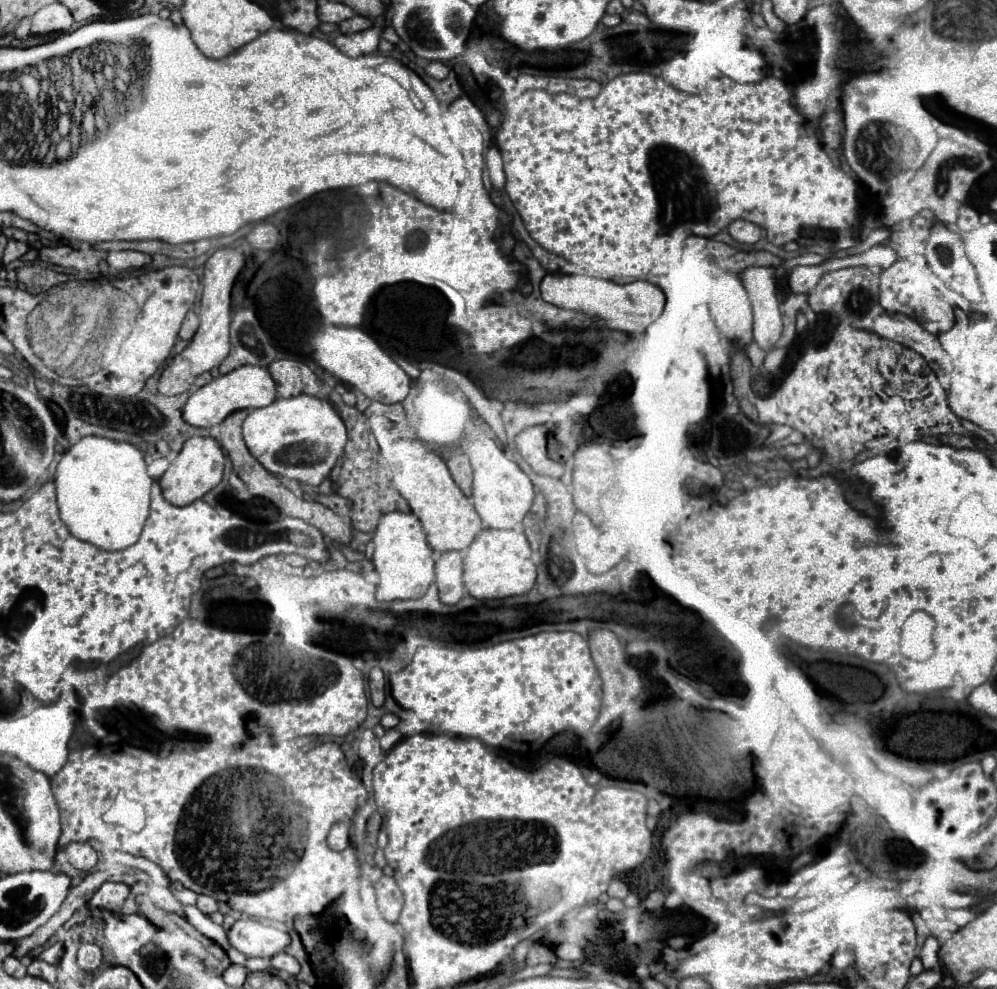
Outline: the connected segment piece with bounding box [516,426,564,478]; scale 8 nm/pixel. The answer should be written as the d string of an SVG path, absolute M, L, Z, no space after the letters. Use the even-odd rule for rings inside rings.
M530 426L516 436L516 448L518 448L520 456L532 466L534 472L552 476L552 478L560 478L564 474L564 466L556 464L556 462L552 464L548 460L546 434L548 434L546 426Z

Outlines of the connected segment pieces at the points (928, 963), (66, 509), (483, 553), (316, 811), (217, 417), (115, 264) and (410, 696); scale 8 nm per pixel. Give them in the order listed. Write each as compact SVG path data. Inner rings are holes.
M928 938L926 944L922 946L918 958L922 960L924 970L934 970L934 968L940 966L940 962L938 962L938 948L940 948L940 942L936 938Z
M84 436L58 462L54 484L60 518L78 540L102 550L124 550L142 534L150 510L153 480L154 461L148 464L134 444Z
M484 528L476 540L470 544L466 556L464 556L464 586L470 596L478 600L490 600L490 598L508 598L508 596L518 596L526 594L532 590L536 582L536 564L532 562L532 550L530 544L524 536L524 532L516 530L494 530L494 528Z
M264 728L264 734L250 736L242 746L226 750L200 748L192 752L172 752L166 758L158 758L134 746L108 750L110 752L102 752L102 748L94 746L72 750L68 764L52 776L52 792L62 820L60 848L70 842L98 840L112 850L156 862L174 882L182 882L188 890L226 902L242 914L276 922L292 922L298 916L320 914L344 892L344 882L352 882L352 874L356 874L358 868L356 850L334 852L326 844L332 824L352 818L358 808L358 784L336 742L320 744L310 752L300 752L300 756L284 756L276 752L270 732ZM118 794L144 806L146 820L140 832L104 822L104 814L114 806Z
M240 366L224 376L214 378L212 382L208 382L200 390L196 390L182 406L182 418L190 426L210 428L210 426L220 424L228 414L232 414L236 410L262 408L262 406L268 406L270 402L274 402L274 398L276 398L276 384L274 384L268 368Z
M122 250L122 252L112 252L108 254L106 262L110 268L116 270L128 270L128 268L142 268L150 264L150 256L144 252L136 252L136 250Z
M538 632L526 638L516 638L516 640L506 640L488 648L468 648L468 650L454 650L454 648L446 648L446 646L424 646L418 648L418 652L414 654L412 662L398 674L394 674L390 678L390 692L394 696L394 700L404 708L404 710L412 710L414 714L418 714L418 718L432 722L438 730L454 734L454 736L470 736L470 738L480 738L486 746L502 746L504 740L522 740L522 742L536 742L538 738L542 740L550 740L552 736L560 734L560 732L584 732L590 730L598 718L600 712L600 676L598 670L590 658L590 650L586 640L576 634L576 632Z

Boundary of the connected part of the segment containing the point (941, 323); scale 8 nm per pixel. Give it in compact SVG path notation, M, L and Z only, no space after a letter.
M898 260L880 274L880 304L886 312L906 314L922 324L926 322L926 330L932 334L946 332L954 326L952 306L940 296L926 276L920 276L920 270L908 260Z

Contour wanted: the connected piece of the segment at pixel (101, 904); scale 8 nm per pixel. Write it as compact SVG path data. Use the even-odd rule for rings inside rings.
M106 882L100 886L100 890L92 896L88 902L90 910L108 910L112 914L120 914L124 900L128 898L128 886L126 884L116 884L116 882Z

